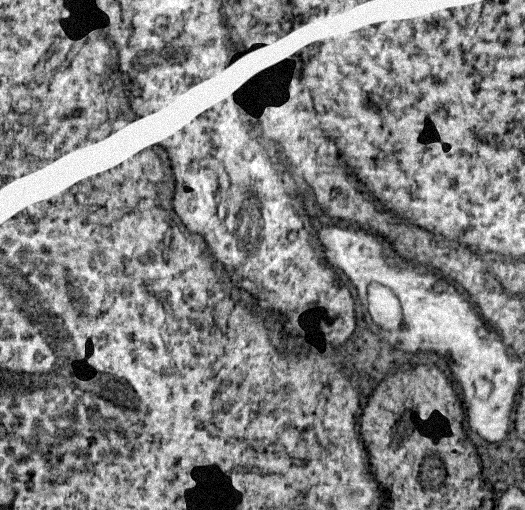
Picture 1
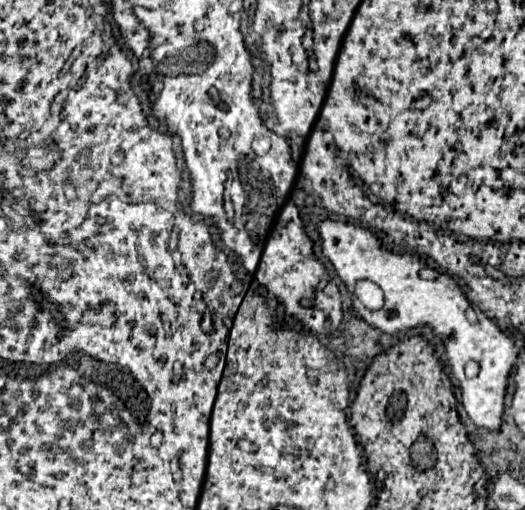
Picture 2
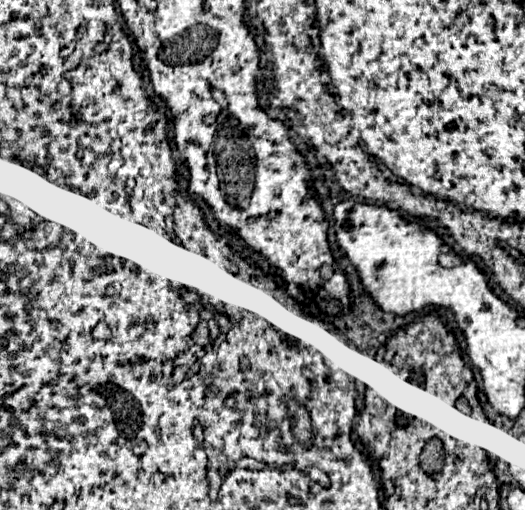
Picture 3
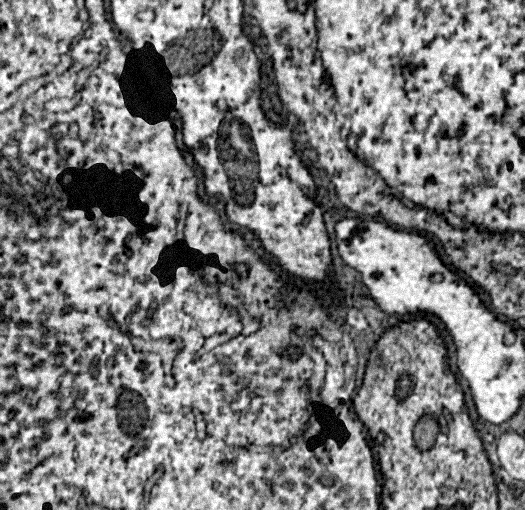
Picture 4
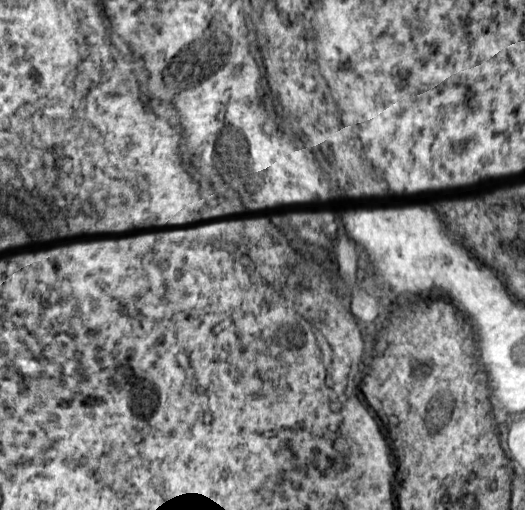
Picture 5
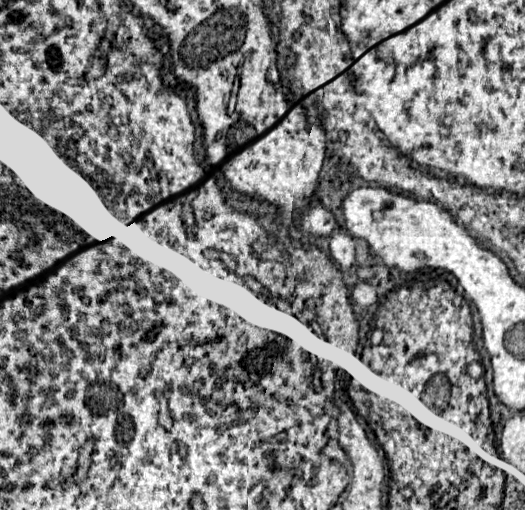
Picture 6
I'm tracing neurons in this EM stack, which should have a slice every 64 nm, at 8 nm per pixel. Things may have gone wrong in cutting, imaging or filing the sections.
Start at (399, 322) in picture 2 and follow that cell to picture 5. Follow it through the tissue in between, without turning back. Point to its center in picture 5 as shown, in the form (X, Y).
(411, 248)

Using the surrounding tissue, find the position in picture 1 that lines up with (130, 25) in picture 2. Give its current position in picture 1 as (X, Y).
(115, 13)

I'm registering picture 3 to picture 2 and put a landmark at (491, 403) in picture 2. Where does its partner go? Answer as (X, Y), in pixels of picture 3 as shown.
(507, 392)

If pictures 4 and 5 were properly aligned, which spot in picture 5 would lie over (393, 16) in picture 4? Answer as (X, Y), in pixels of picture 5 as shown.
(386, 30)

